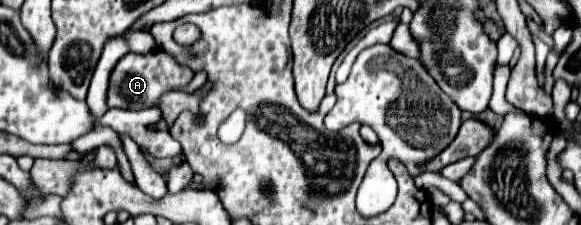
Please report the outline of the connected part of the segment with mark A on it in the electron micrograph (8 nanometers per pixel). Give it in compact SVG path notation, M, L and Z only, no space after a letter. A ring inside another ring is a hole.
M155 50L151 54L135 54L129 52L111 72L111 84L109 84L109 96L107 104L109 108L129 108L129 110L141 110L151 108L159 102L159 96L163 92L169 92L173 88L181 88L189 84L193 78L193 70L179 66L169 54L163 50Z

